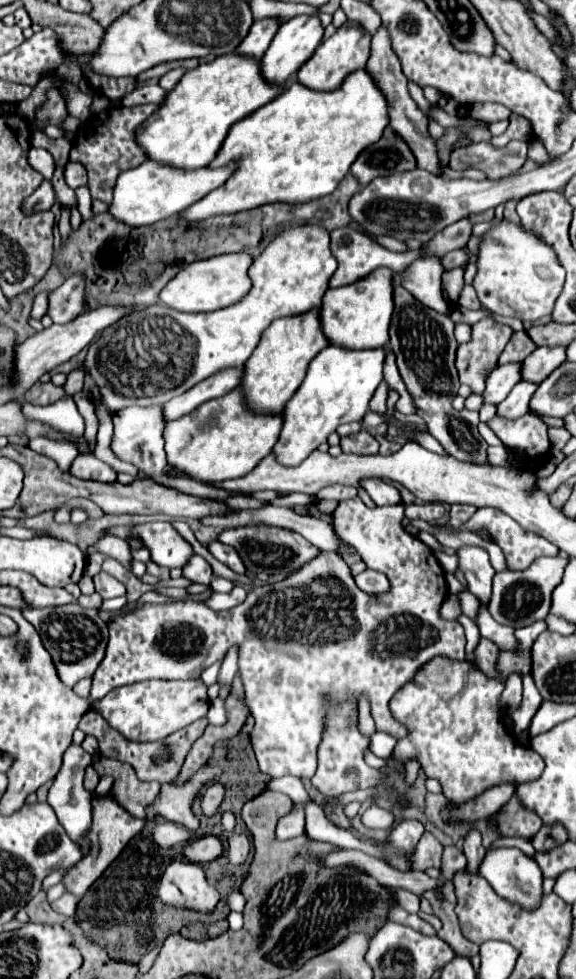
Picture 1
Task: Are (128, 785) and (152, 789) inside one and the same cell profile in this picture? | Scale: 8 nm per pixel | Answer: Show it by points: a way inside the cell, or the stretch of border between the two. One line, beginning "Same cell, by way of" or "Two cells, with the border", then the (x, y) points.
Same cell, by way of (138, 795)

